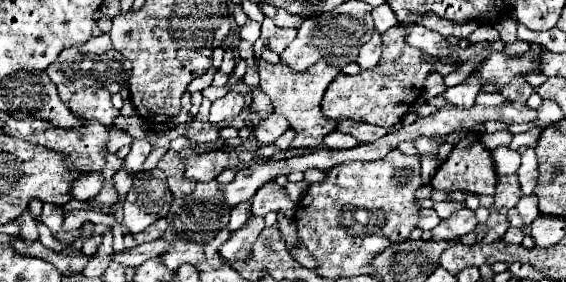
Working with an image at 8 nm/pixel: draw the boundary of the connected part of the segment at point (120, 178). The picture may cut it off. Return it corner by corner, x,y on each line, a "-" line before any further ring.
120,169
116,175
114,175
114,185
116,185
116,189
118,189
118,193
120,193
120,201
116,203
118,207
122,205
122,201
126,199
126,193
128,193
128,189
132,187
132,177
124,171
124,169

